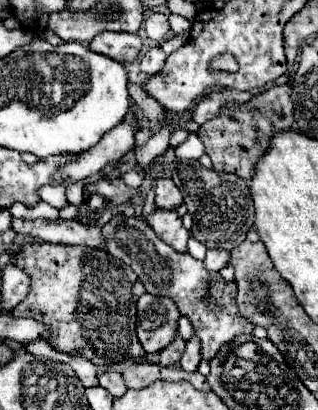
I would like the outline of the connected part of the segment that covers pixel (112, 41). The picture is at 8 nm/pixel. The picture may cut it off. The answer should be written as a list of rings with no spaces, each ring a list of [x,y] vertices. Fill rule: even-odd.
[[[102,32],[90,42],[90,50],[108,56],[120,64],[134,62],[142,52],[142,38],[138,34]]]

